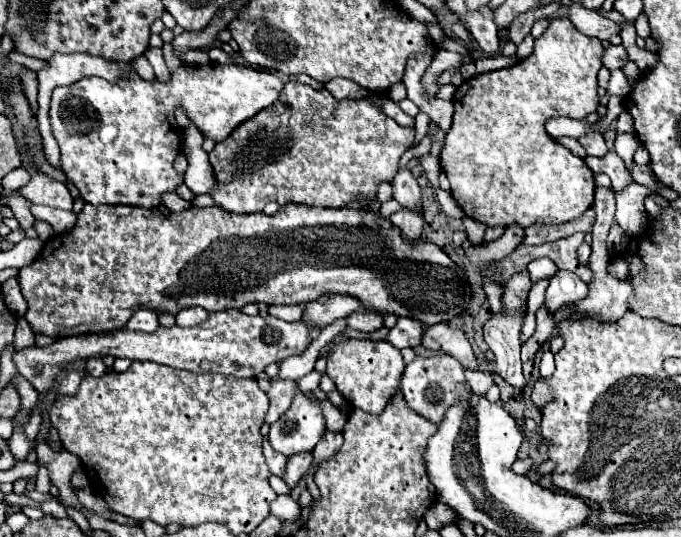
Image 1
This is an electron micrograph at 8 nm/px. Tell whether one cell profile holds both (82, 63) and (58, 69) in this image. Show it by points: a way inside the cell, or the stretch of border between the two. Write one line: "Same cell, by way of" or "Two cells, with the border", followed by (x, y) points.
Same cell, by way of (69, 60)

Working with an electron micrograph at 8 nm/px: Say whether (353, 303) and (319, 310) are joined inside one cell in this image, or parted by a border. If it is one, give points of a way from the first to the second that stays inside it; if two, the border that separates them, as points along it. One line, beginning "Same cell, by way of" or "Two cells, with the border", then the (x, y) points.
Same cell, by way of (320, 315)

